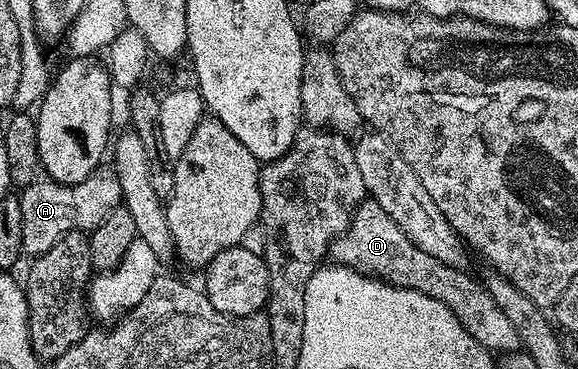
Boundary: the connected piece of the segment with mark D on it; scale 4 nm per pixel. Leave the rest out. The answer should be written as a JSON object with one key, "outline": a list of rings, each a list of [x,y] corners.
{"outline":[[[365,200],[356,207],[352,223],[332,242],[330,258],[335,265],[348,266],[351,270],[360,270],[364,274],[373,275],[392,286],[401,286],[422,292],[434,300],[444,302],[458,316],[462,328],[478,340],[486,349],[493,352],[507,352],[521,349],[518,332],[514,332],[514,324],[510,324],[506,312],[496,306],[494,296],[490,296],[487,287],[479,277],[471,278],[468,270],[459,270],[447,266],[442,260],[436,260],[427,252],[422,252],[408,239],[407,235],[378,208],[378,204]]]}

